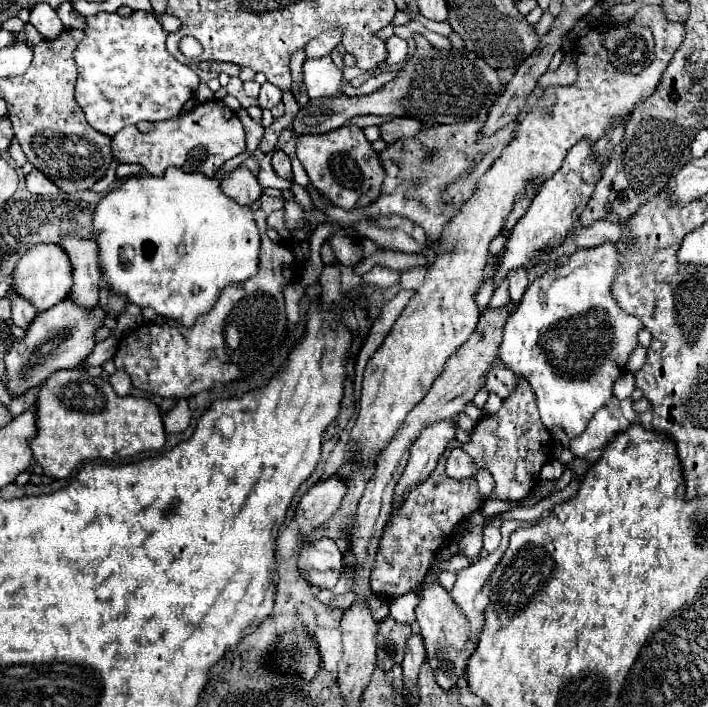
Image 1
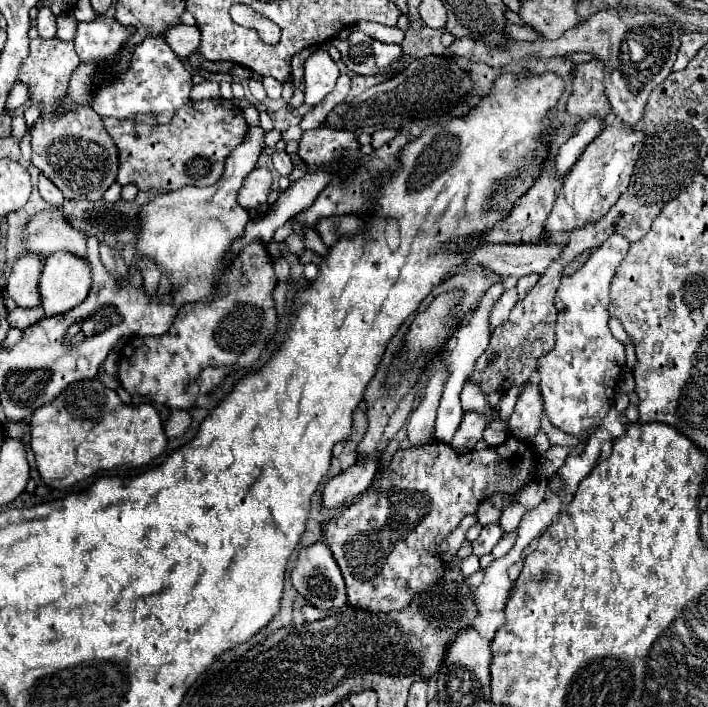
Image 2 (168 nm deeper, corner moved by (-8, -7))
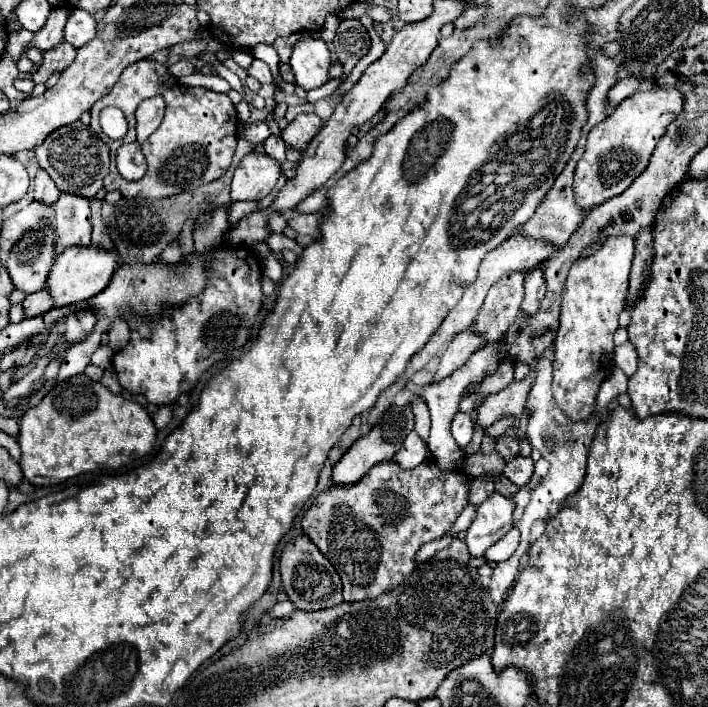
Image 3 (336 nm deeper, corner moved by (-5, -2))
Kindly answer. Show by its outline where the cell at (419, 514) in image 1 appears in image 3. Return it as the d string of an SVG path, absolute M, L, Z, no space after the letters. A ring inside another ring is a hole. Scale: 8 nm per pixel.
M384 461L372 467L370 473L356 485L334 485L332 489L320 493L302 517L302 527L338 571L344 587L344 601L352 603L378 599L380 595L400 585L416 569L416 553L426 541L438 539L452 529L456 517L468 505L472 481L474 479L468 473L440 469L436 461L422 461L414 469L402 469L396 461Z

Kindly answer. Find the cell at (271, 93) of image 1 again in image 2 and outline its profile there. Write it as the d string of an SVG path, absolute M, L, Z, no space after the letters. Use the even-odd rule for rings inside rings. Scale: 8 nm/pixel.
M263 78L261 82L263 82L263 86L267 90L267 96L271 100L279 100L281 98L281 82L279 80L275 80L275 78Z

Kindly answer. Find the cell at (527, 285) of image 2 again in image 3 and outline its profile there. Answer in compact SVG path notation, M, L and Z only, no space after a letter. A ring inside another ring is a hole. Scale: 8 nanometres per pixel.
M532 269L524 279L524 313L536 313L536 309L540 307L540 297L544 297L544 273L542 269Z

